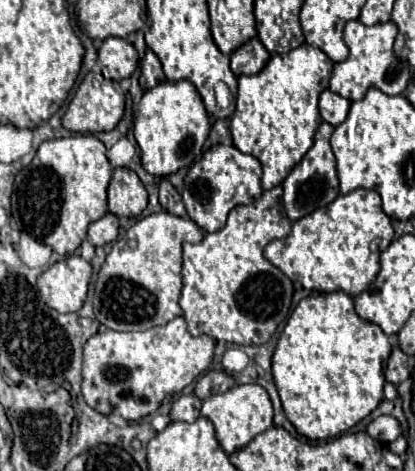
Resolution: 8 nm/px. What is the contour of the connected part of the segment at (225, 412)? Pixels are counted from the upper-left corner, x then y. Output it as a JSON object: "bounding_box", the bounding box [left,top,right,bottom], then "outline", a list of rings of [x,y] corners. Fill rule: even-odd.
{"bounding_box":[201,384,273,454],"outline":[[[259,384],[233,386],[223,394],[205,398],[201,416],[205,416],[207,420],[213,422],[217,442],[227,454],[233,454],[235,450],[245,448],[257,434],[261,434],[273,426],[273,406],[271,406],[269,394]]]}

